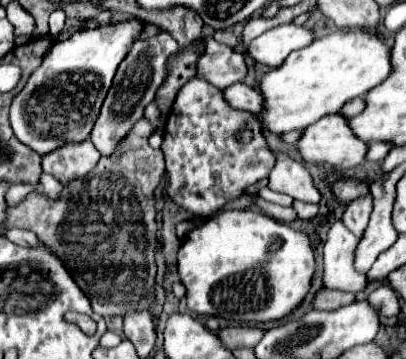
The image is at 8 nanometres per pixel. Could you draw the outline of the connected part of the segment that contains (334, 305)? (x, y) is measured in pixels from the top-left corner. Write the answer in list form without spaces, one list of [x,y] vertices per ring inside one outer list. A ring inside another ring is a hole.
[[[322,289],[316,299],[314,299],[314,307],[316,309],[328,309],[328,311],[334,311],[334,309],[340,309],[344,305],[350,305],[356,301],[356,295],[354,293],[340,293],[340,291],[328,291],[328,289]]]

